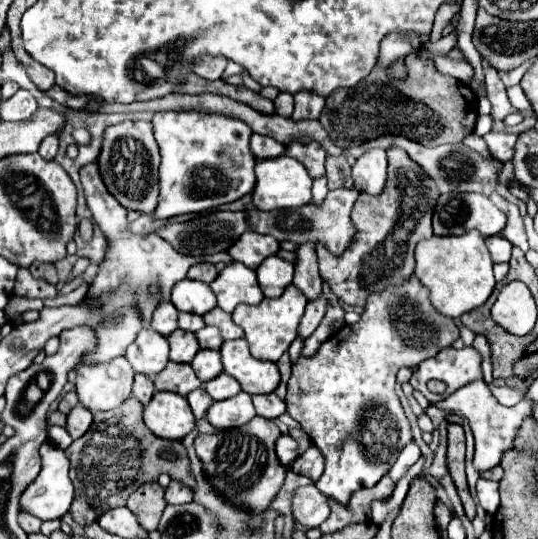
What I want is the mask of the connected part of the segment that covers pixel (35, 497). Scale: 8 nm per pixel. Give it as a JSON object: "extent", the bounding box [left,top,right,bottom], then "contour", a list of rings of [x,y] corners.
{"extent":[19,441,73,521],"contour":[[[45,441],[41,445],[41,473],[37,475],[35,483],[27,487],[19,505],[23,511],[29,511],[31,515],[47,521],[47,519],[61,519],[69,511],[71,503],[73,503],[73,483],[69,479],[69,459],[63,453],[63,449]]]}

